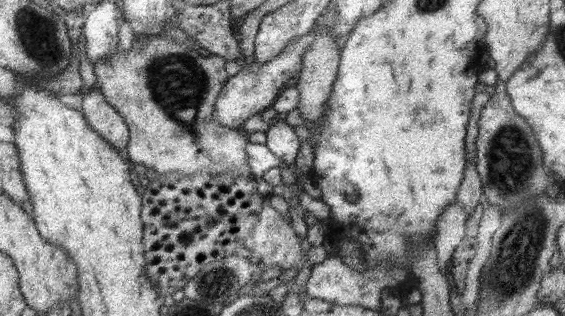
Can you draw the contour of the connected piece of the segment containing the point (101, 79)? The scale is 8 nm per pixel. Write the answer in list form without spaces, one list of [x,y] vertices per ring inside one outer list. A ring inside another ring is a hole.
[[[162,35],[148,39],[136,38],[129,50],[119,47],[108,59],[95,62],[95,88],[121,114],[130,131],[128,151],[131,162],[145,165],[147,169],[156,171],[157,175],[169,172],[195,174],[199,171],[221,174],[225,170],[233,170],[239,176],[251,180],[257,190],[257,181],[251,173],[245,152],[250,143],[248,136],[239,133],[236,128],[223,127],[215,121],[215,102],[225,81],[230,79],[225,63],[223,57],[206,54]]]

